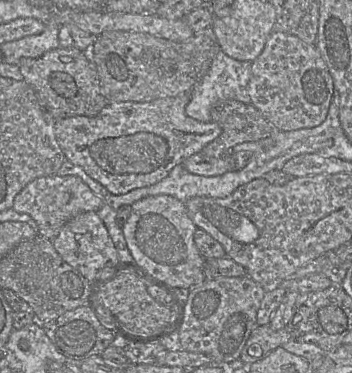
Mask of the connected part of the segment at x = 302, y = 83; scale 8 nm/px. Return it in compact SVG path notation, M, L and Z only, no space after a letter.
M272 32L261 54L251 63L248 85L251 103L280 132L320 125L328 114L333 90L332 77L317 46L307 44L294 35Z

